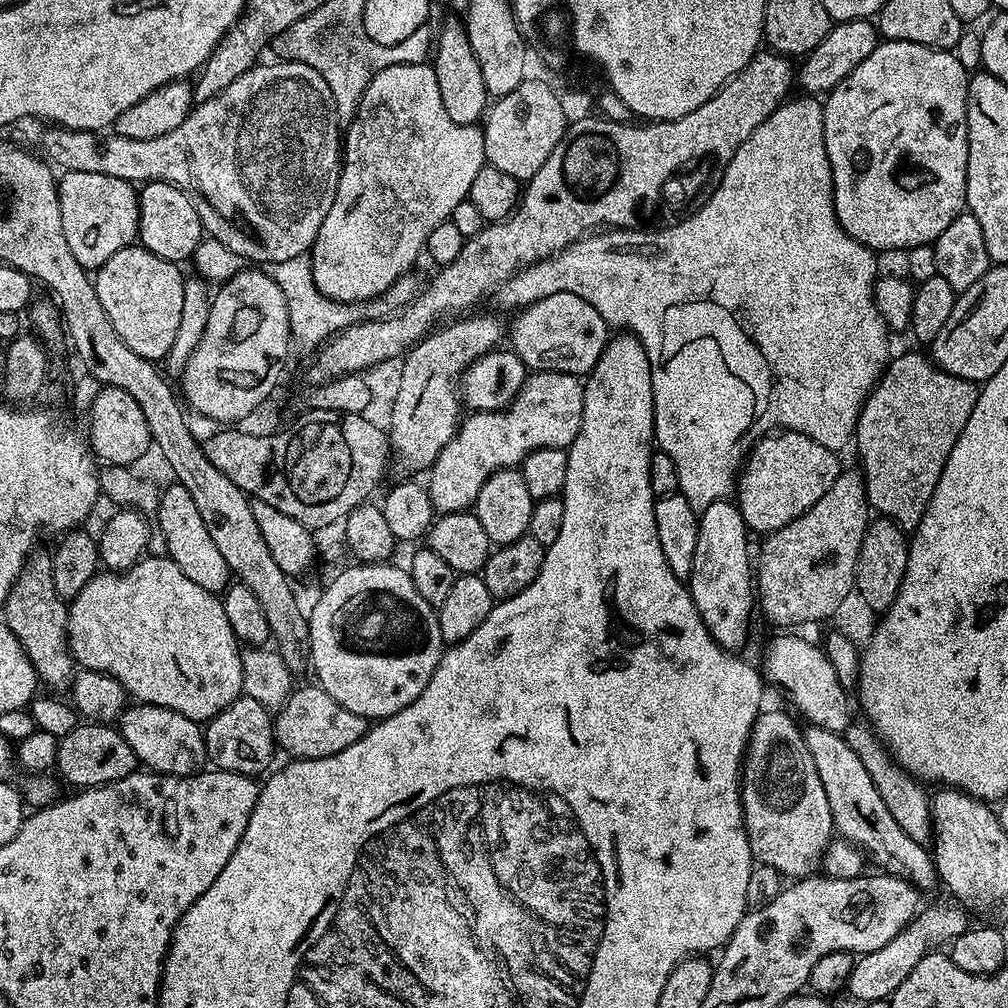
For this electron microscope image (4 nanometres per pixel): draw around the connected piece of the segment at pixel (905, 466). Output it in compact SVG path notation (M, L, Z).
M904 352L889 359L876 385L868 393L854 433L854 448L856 444L856 452L860 455L858 468L864 474L869 509L883 519L893 520L908 534L915 532L924 517L926 506L938 486L938 478L942 478L946 458L950 458L958 434L962 434L966 422L970 422L970 410L974 410L978 395L975 383L947 373L925 353L924 356L920 352Z

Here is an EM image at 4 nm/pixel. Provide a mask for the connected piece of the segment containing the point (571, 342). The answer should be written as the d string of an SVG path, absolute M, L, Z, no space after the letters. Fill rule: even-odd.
M569 291L536 300L517 316L508 334L509 339L512 338L510 346L532 372L587 375L597 364L610 339L610 326L598 310Z

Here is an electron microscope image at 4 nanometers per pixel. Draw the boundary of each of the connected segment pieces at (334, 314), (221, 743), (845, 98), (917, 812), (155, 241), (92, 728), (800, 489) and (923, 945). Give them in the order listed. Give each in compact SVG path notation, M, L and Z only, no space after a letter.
M307 255L290 258L286 262L275 265L270 274L278 282L278 286L288 303L292 342L297 349L299 347L312 348L311 350L319 349L324 341L335 336L342 329L360 323L362 319L361 305L340 304L320 293L312 277L312 261Z
M241 694L234 702L230 702L230 706L226 706L226 710L207 721L204 751L207 759L211 763L213 760L216 763L213 765L219 771L246 774L253 778L259 777L259 772L267 773L273 767L272 755L278 752L273 713L264 708L262 702L254 702L254 698Z
M884 40L883 42L877 43L876 48L870 54L870 58L866 58L866 62L854 66L854 70L846 78L842 78L842 82L838 82L838 86L827 93L826 99L823 101L824 141L826 142L826 154L830 158L830 166L832 167L832 185L834 186L834 210L836 211L836 217L842 226L842 230L846 230L846 234L850 234L850 238L862 242L867 248L873 249L877 253L892 252L895 248L909 250L922 246L923 244L931 245L940 237L942 230L946 230L946 226L950 226L950 222L954 222L954 218L958 218L961 212L965 211L968 202L966 198L966 182L968 181L968 123L966 122L966 106L968 105L968 77L970 72L969 69L964 69L964 64L958 57L952 55L956 54L943 48L927 48L924 44L902 42L901 40Z
M853 719L842 733L844 741L850 746L850 750L858 754L858 758L862 758L862 766L866 766L866 774L870 774L874 786L878 786L878 794L882 794L882 802L886 802L890 814L894 814L894 822L898 822L898 826L902 826L902 830L906 830L906 834L914 838L914 842L927 845L934 836L929 793L927 791L924 793L920 789L923 788L921 781L914 776L909 776L904 767L892 757L884 741L872 729L867 719L859 719Z
M155 180L143 185L138 192L140 198L139 243L146 250L158 254L173 262L191 261L196 255L196 248L205 239L206 226L201 222L196 209L197 201L188 193L167 184L164 180Z
M80 722L77 723L76 729L70 734L59 737L58 754L56 755L55 771L60 772L59 779L65 780L68 784L77 784L77 789L96 788L99 784L109 784L115 780L121 780L137 771L138 761L133 754L130 746L127 745L126 739L121 734L119 727L113 726L108 722Z
M782 430L761 437L754 443L737 475L736 505L747 527L754 533L767 534L776 532L788 525L794 518L800 517L815 504L820 504L824 496L840 476L842 465L839 456L833 449L814 442L808 435L801 432Z
M951 903L932 904L929 908L928 905L921 907L915 918L897 936L890 938L886 946L873 952L863 953L848 976L846 992L849 992L854 999L865 1000L868 1004L874 1003L875 1000L884 1002L891 998L894 990L898 990L898 986L902 986L902 982L910 978L910 970L914 970L914 966L922 962L926 953L937 951L941 946L947 945L957 936L968 931L970 921L967 914L969 913L959 903Z

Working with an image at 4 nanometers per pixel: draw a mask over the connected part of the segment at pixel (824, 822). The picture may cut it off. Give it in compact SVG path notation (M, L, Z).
M764 710L754 722L742 765L740 804L744 807L744 829L757 865L765 864L787 878L810 876L821 867L824 851L834 839L830 801L826 798L822 778L818 778L814 758L810 758L810 750L806 750L801 725L796 725L784 712Z

